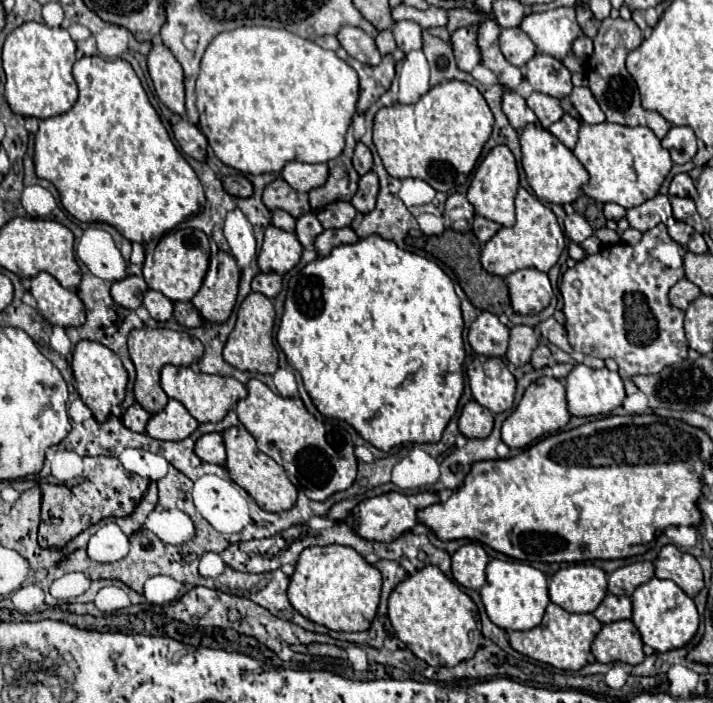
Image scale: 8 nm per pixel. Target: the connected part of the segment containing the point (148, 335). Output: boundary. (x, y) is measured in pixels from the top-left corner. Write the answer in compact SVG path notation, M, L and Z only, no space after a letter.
M134 329L128 337L128 349L130 349L130 359L136 365L136 383L134 383L136 401L150 415L160 413L168 403L168 395L164 395L164 391L160 387L160 369L166 363L192 365L204 353L204 345L198 339L190 337L188 333L170 331L170 329Z

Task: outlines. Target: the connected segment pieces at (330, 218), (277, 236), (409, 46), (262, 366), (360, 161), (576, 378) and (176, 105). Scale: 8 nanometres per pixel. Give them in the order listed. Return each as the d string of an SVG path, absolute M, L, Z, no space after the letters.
M332 203L320 211L316 211L318 221L324 229L342 229L352 223L356 209L350 203Z
M270 225L264 233L264 243L258 253L258 267L262 273L284 275L298 265L302 245L294 233L286 233Z
M398 21L398 23L394 23L392 33L394 33L398 49L402 49L404 53L410 53L414 49L422 49L422 29L418 23Z
M250 293L238 309L236 327L230 333L226 347L224 347L224 359L240 371L274 373L278 369L278 351L274 347L272 329L274 329L274 307L270 299L260 293Z
M358 143L352 161L354 161L354 169L358 171L358 175L366 175L372 169L372 153L370 153L370 149L364 143Z
M578 363L572 367L572 371L566 377L566 397L568 397L568 411L574 417L598 417L608 415L624 401L624 383L618 373L604 369L590 369L584 363Z
M154 41L148 55L148 71L160 101L170 111L184 115L184 71L170 49L160 41Z

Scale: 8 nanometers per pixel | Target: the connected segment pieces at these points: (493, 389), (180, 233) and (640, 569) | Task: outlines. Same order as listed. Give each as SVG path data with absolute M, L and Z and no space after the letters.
M478 355L474 357L474 361L468 367L468 379L470 379L470 389L474 399L490 409L492 413L502 413L508 411L514 403L514 393L516 393L516 379L514 375L508 371L506 363L498 361L500 365L500 375L498 377L488 377L484 373L484 363L488 361L488 357Z
M186 227L186 229L166 233L160 239L154 251L152 266L147 266L148 263L143 264L142 275L150 289L164 293L172 301L190 301L198 293L204 281L204 275L208 271L208 261L210 261L208 237L198 229Z
M638 561L624 565L608 575L608 591L614 595L632 597L634 589L654 577L654 565L650 561Z

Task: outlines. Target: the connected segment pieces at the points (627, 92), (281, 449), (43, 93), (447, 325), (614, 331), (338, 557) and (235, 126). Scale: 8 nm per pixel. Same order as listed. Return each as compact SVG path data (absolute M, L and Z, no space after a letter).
M608 17L602 21L598 35L592 41L594 41L594 53L586 61L586 79L592 95L596 97L600 109L606 115L606 121L630 127L644 125L650 127L658 139L662 139L668 133L670 123L660 113L646 111L644 107L640 107L640 93L636 89L632 75L626 71L626 55L642 43L642 31L638 29L638 25L632 19L624 21L620 17L618 19Z
M250 379L246 383L248 397L240 399L236 405L236 415L248 433L256 439L262 453L272 457L278 465L286 469L288 479L298 491L314 501L326 501L338 491L348 489L356 479L356 455L354 443L348 441L346 447L332 445L326 439L324 423L316 421L304 407L300 397L284 399L272 393L262 381Z
M28 21L12 31L4 41L2 67L6 73L4 97L16 115L46 119L72 109L78 99L72 65L76 61L76 43L64 27L48 27Z
M370 235L366 239L360 239L354 245L340 245L334 247L328 257L316 259L308 263L304 269L298 271L294 279L290 279L288 287L288 301L286 309L280 321L278 329L278 345L286 353L288 363L302 375L304 387L308 395L312 397L312 403L324 417L334 417L342 419L348 425L352 425L362 439L378 447L380 451L390 451L396 445L402 443L438 443L442 437L442 431L446 429L448 421L458 409L458 401L464 391L464 342L463 342L464 321L462 311L460 311L460 299L455 291L455 284L434 261L402 251L398 249L392 241L386 241L378 235Z
M654 229L648 231L636 245L614 243L602 247L598 253L586 255L572 269L568 269L560 281L560 293L564 297L566 331L572 349L598 359L614 359L618 363L618 373L622 375L622 379L642 373L660 373L664 367L676 365L688 357L688 341L682 329L684 311L672 307L668 301L668 289L684 277L684 271L670 269L652 257L652 249L664 239L670 239L670 235L666 231Z
M308 547L300 553L296 571L290 577L288 599L300 615L332 631L368 631L376 617L380 587L380 571L352 547Z
M238 27L234 31L220 33L206 49L202 63L200 63L200 75L196 80L197 108L200 111L200 129L206 135L214 155L228 167L260 175L260 173L280 173L288 161L300 161L300 163L326 163L330 159L336 159L344 149L344 135L352 123L352 117L356 113L356 101L358 101L358 73L340 57L336 57L334 51L318 47L314 41L302 39L300 35L294 35L286 29L274 29L274 27Z

